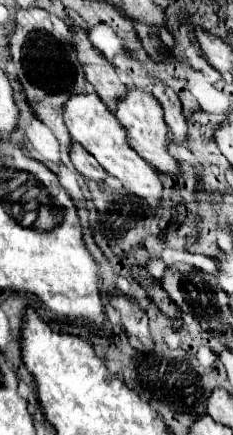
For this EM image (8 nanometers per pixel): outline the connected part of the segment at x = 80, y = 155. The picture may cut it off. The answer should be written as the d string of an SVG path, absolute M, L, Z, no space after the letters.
M74 143L74 147L70 149L70 157L74 167L92 181L104 181L108 177L108 173L104 171L104 167L94 159L94 155L90 155L80 143Z

